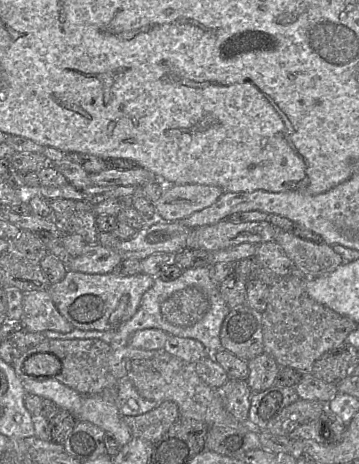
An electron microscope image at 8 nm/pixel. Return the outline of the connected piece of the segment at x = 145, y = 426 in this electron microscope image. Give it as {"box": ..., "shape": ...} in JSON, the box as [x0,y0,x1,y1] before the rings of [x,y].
{"box":[123,401,179,443],"shape":[[[163,401],[149,412],[123,418],[133,437],[155,443],[170,429],[179,417],[177,404],[172,401]]]}

